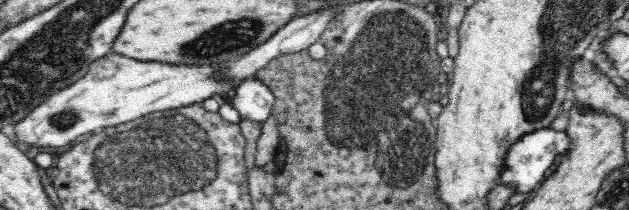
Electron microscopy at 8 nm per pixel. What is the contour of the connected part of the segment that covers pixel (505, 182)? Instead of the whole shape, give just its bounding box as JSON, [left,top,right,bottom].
[497,127,570,193]

